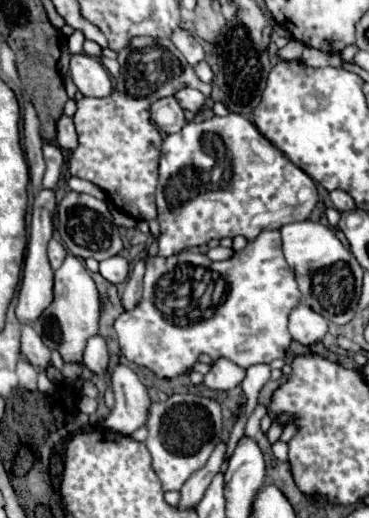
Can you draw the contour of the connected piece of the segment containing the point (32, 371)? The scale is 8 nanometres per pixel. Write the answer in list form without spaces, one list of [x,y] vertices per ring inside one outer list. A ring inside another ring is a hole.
[[[20,359],[18,365],[16,365],[16,373],[20,377],[20,385],[24,389],[30,389],[30,391],[36,391],[36,367],[32,367],[30,363],[26,363],[26,359]]]

